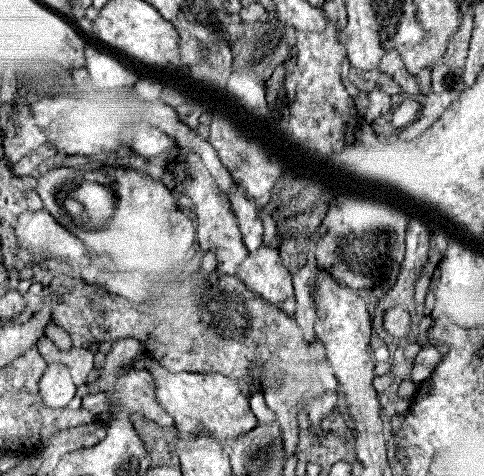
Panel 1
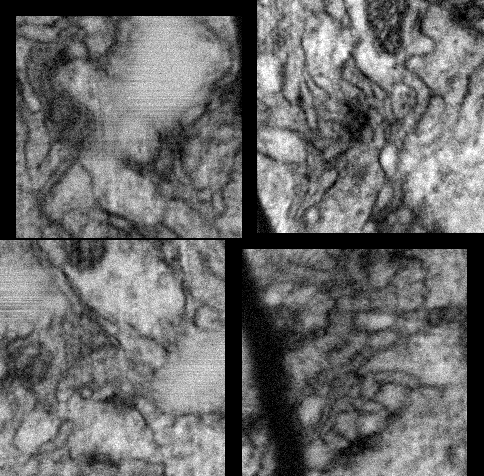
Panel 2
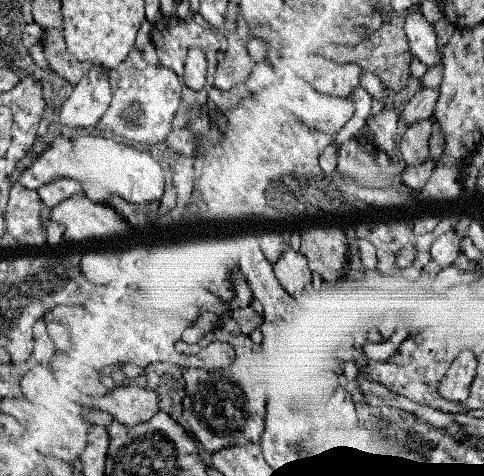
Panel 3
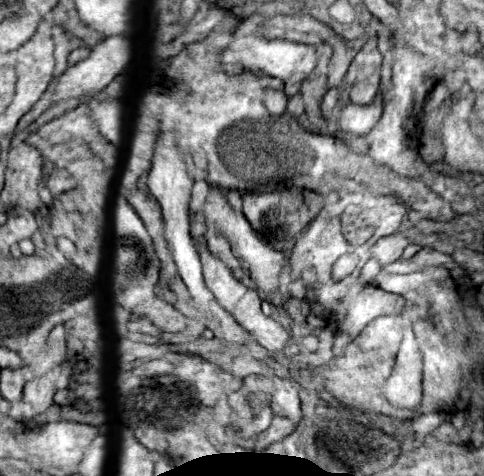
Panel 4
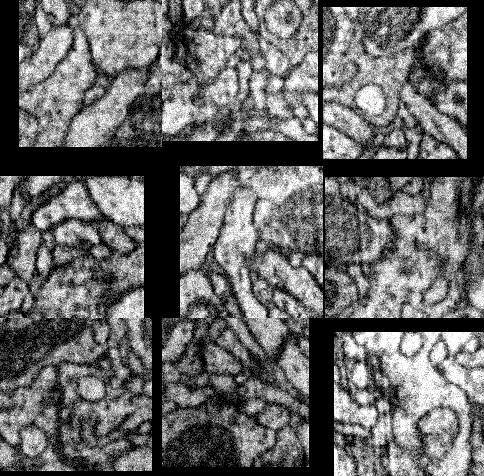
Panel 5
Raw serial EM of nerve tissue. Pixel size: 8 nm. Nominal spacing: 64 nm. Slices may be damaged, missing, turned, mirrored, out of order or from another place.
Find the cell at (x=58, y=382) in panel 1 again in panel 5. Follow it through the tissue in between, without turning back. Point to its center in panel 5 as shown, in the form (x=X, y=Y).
(x=34, y=441)

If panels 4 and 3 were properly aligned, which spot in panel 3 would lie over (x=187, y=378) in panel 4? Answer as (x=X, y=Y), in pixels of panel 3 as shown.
(x=241, y=375)

